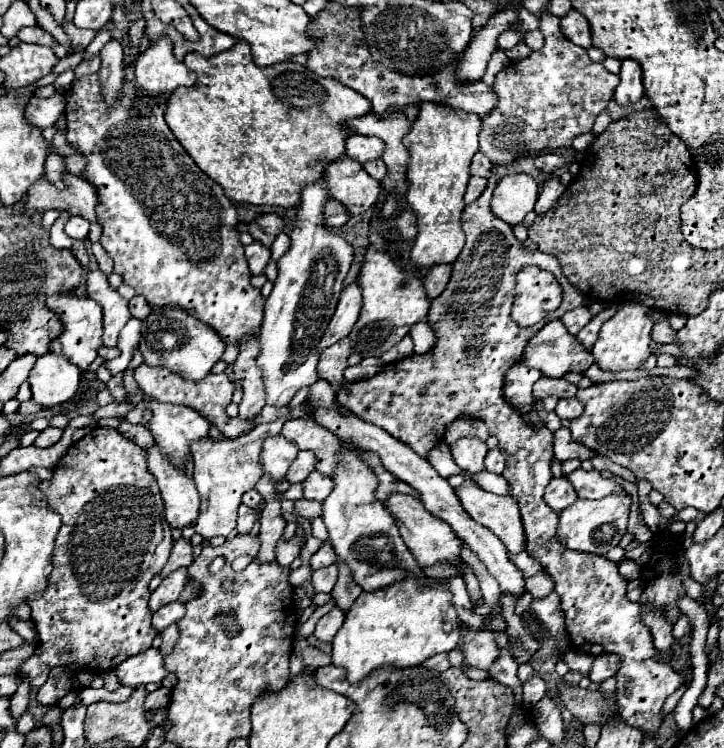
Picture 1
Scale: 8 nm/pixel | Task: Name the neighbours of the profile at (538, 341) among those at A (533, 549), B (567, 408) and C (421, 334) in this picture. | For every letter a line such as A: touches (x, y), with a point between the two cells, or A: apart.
A: touches (533, 336)
B: apart
C: apart

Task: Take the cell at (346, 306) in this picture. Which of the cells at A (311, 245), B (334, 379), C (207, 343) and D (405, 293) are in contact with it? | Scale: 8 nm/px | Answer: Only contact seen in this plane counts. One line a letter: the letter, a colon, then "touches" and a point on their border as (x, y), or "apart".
A: touches (329, 319)
B: touches (333, 343)
C: apart
D: touches (361, 305)

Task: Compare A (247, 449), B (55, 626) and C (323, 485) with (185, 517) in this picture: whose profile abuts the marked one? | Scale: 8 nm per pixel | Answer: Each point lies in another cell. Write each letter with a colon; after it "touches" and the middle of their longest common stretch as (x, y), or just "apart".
A: touches (198, 500)
B: touches (158, 489)
C: apart

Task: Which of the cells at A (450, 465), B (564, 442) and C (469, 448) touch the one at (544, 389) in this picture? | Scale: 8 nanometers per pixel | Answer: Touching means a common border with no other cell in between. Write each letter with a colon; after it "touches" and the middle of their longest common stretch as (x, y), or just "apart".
A: apart
B: apart
C: apart

